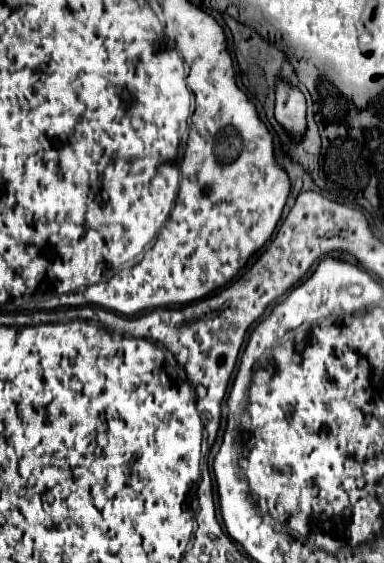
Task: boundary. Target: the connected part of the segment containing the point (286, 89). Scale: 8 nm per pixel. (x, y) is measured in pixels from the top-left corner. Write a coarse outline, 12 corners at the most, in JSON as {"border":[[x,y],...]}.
{"border":[[279,81],[275,119],[293,139],[307,131],[303,93]]}

